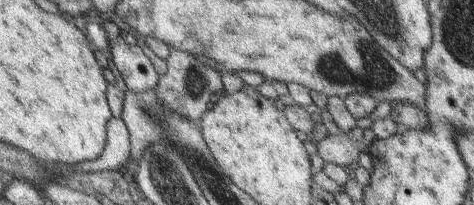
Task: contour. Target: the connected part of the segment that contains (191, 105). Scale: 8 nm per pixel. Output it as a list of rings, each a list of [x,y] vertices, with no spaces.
[[[170,48],[170,56],[167,59],[167,72],[159,78],[158,92],[159,100],[169,107],[170,111],[187,117],[200,124],[203,114],[212,107],[210,98],[218,91],[222,91],[222,78],[216,73],[218,68],[204,66],[196,62],[186,51]]]

